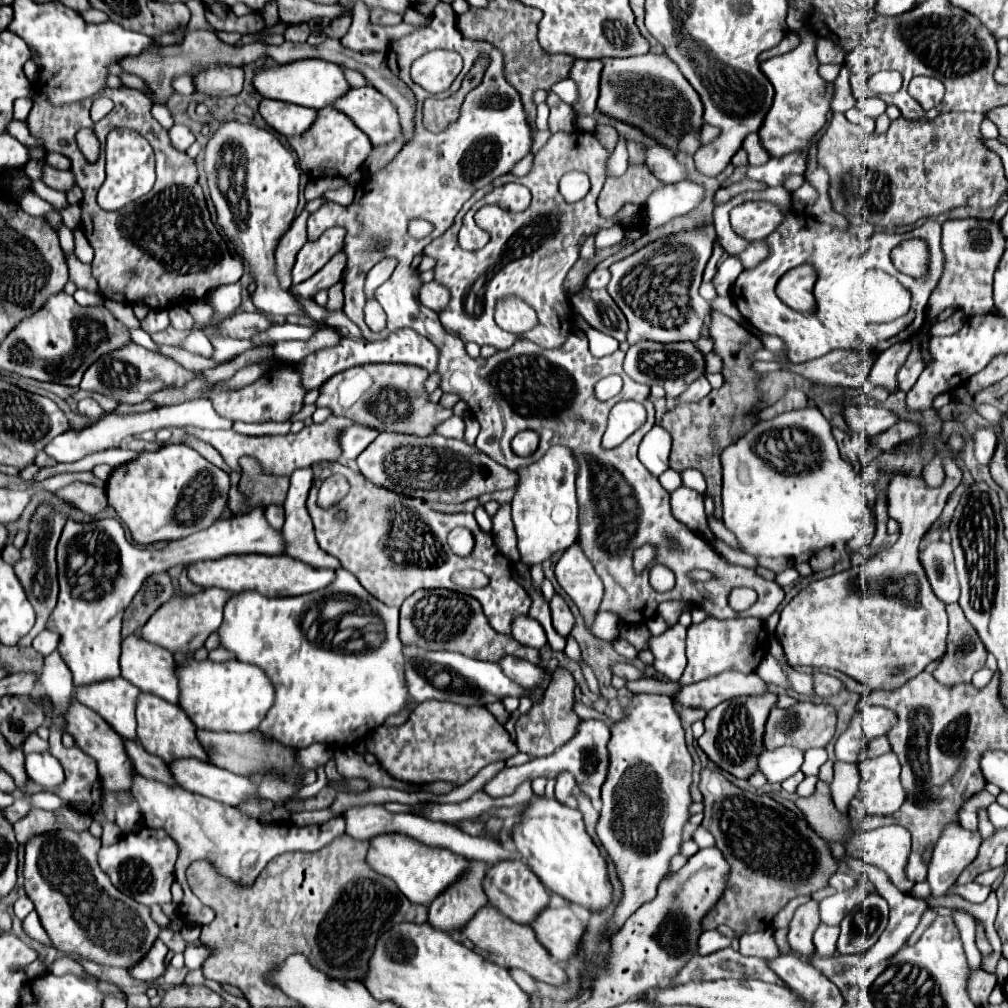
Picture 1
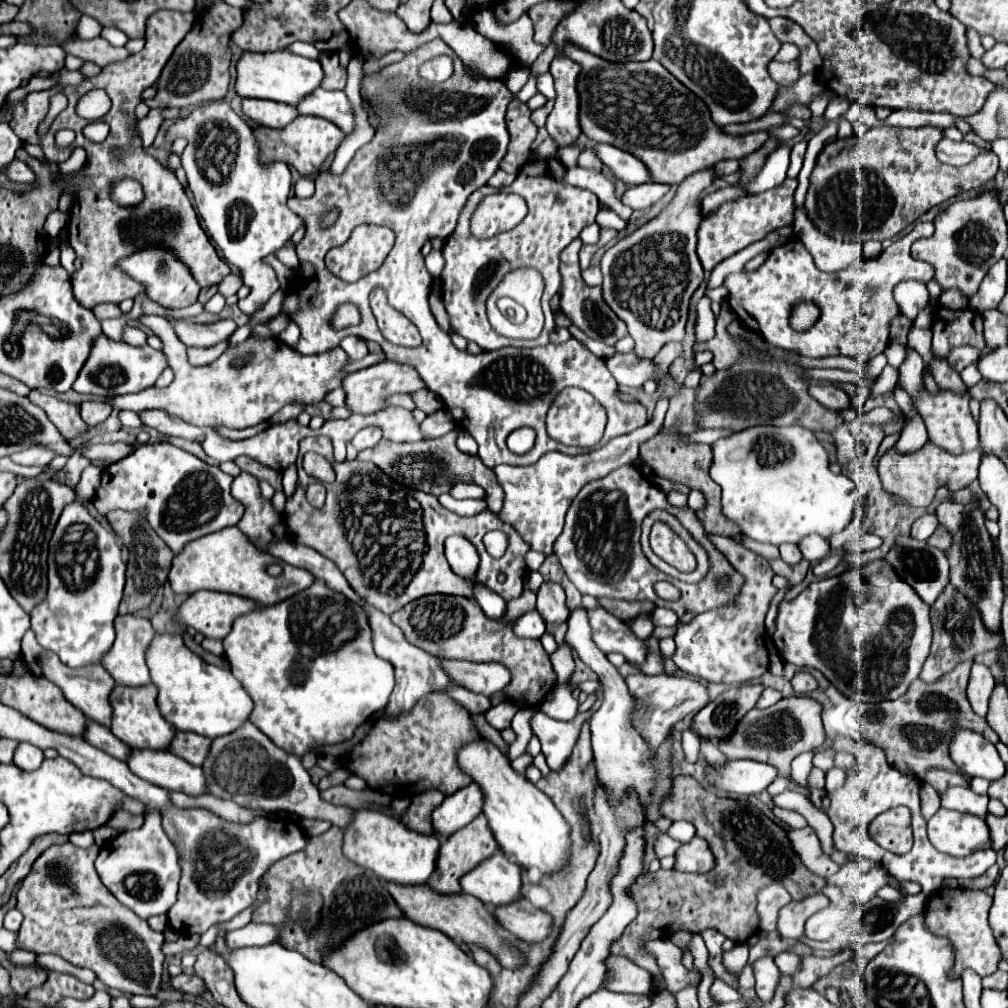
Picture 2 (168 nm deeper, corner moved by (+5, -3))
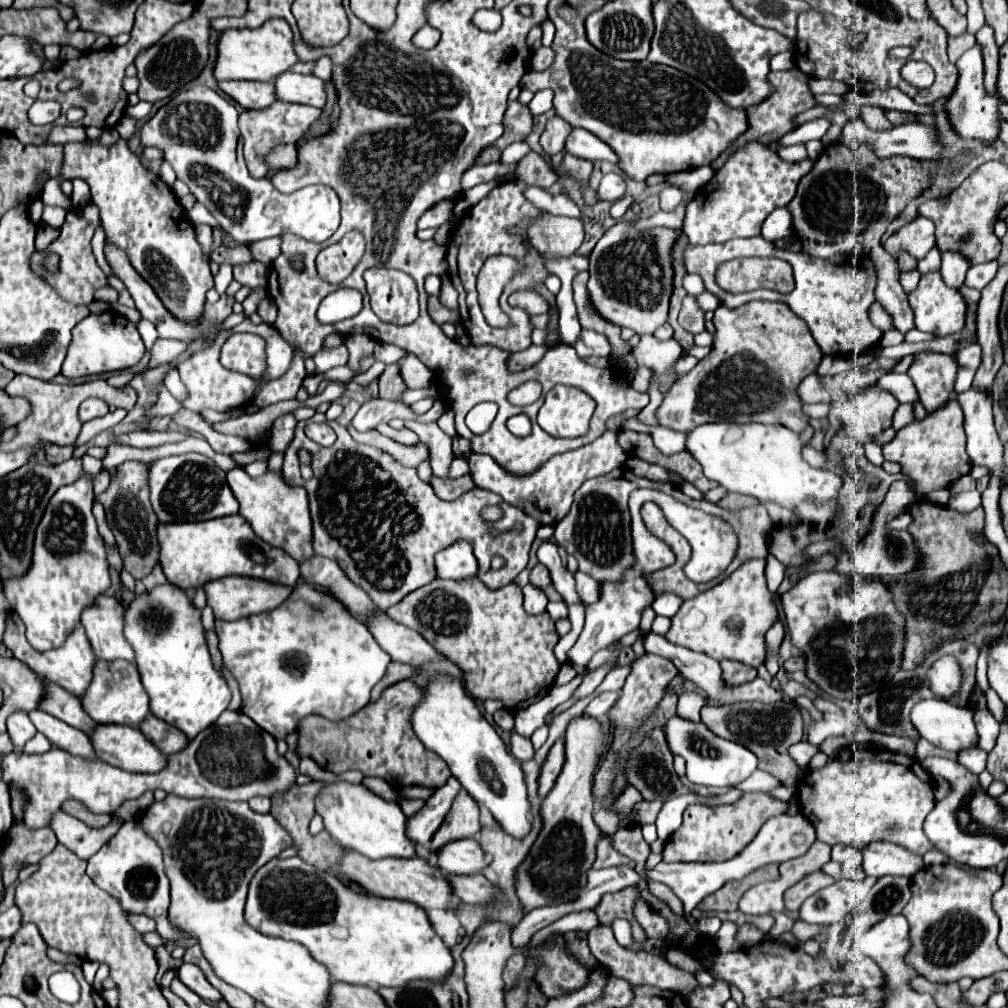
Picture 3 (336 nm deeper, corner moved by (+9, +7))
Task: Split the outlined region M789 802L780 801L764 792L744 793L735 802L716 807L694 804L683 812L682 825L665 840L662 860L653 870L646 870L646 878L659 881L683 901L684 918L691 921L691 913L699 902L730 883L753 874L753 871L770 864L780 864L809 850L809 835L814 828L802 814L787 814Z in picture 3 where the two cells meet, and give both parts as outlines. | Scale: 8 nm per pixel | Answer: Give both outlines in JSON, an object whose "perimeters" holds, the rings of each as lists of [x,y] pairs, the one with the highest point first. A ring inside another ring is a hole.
{"perimeters":[[[[764,792],[744,793],[735,802],[716,807],[694,804],[683,812],[682,825],[665,840],[662,860],[673,862],[723,862],[739,855],[761,827],[773,817],[787,814],[789,802]]],[[[783,814],[766,820],[753,841],[739,853],[739,855],[723,862],[673,862],[666,863],[661,860],[653,870],[646,870],[646,878],[659,881],[670,887],[671,891],[683,901],[684,918],[691,921],[691,913],[698,907],[699,902],[730,883],[753,874],[753,871],[770,864],[780,864],[790,861],[794,857],[804,855],[809,850],[809,835],[814,828],[802,814]]]]}

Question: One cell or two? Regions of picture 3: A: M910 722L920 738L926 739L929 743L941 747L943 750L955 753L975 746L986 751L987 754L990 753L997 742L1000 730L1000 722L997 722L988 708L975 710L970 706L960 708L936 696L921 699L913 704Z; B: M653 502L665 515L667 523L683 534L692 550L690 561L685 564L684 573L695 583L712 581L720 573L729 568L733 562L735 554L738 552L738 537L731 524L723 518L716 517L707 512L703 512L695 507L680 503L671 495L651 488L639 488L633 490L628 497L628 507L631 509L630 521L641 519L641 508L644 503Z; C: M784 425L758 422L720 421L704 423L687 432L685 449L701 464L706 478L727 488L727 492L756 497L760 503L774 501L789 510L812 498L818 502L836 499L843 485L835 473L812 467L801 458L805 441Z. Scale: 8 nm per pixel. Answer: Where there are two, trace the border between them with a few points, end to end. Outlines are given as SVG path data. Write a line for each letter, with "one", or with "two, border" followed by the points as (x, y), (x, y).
A: two, border (974, 710), (972, 720), (977, 733), (976, 745)
B: one
C: one

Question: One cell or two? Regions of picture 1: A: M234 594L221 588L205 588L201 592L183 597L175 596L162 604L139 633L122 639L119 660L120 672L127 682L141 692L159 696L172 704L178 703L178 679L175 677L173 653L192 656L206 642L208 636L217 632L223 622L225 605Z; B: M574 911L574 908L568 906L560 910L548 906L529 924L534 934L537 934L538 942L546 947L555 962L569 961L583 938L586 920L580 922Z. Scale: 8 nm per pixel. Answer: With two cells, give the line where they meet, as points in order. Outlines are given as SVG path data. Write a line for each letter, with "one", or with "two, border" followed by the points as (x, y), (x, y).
A: two, border (138, 634), (152, 644), (161, 645), (172, 653)
B: one

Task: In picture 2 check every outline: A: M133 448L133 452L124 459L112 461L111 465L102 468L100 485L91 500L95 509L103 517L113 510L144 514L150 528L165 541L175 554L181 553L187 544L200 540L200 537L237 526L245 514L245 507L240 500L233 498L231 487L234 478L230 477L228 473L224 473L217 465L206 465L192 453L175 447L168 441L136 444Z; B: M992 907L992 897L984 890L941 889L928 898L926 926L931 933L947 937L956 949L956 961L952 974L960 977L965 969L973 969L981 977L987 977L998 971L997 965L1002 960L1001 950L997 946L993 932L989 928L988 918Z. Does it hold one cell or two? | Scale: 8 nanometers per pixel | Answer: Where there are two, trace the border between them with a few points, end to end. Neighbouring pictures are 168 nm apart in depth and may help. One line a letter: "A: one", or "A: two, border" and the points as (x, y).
A: one
B: one

